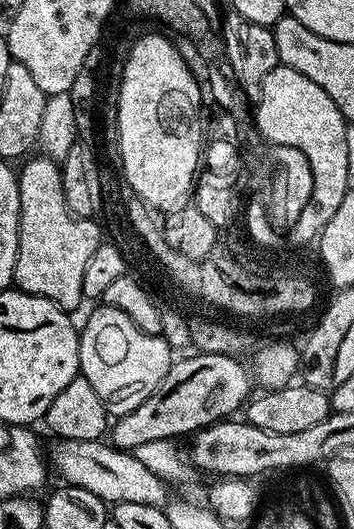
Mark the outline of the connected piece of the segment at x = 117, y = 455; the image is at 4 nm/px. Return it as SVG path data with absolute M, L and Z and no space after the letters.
M66 438L57 443L52 450L52 458L65 483L86 488L108 504L128 502L164 506L167 503L167 483L142 464L135 453L119 450L100 440L83 442L77 438Z

